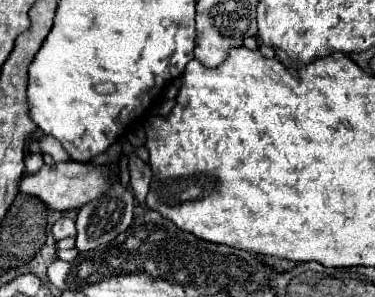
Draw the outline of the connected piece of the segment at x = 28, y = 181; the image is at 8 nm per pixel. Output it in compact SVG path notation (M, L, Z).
M66 161L66 163L54 163L52 167L42 165L40 171L22 175L20 193L40 199L54 211L68 211L68 209L80 209L88 201L100 197L108 189L110 185L108 181L110 181L110 175L104 167L92 167L92 165L76 163L76 161Z

